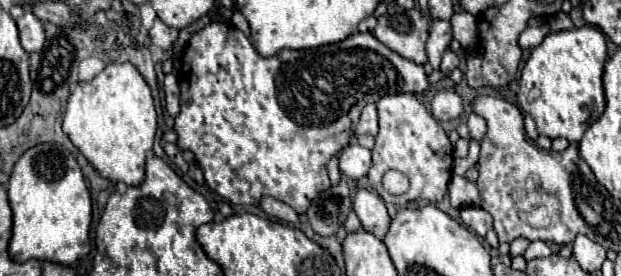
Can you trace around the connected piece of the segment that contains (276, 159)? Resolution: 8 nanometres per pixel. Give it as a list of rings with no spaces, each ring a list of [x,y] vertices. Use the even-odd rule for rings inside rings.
[[[212,21],[208,23],[204,29],[200,29],[198,33],[194,33],[184,49],[184,57],[182,57],[182,65],[184,69],[180,71],[180,113],[176,117],[176,133],[178,133],[178,147],[180,149],[188,149],[196,155],[196,161],[200,165],[200,169],[204,171],[206,183],[210,185],[212,191],[216,191],[218,195],[222,195],[226,201],[236,203],[236,205],[258,205],[260,195],[272,195],[284,203],[288,203],[298,215],[302,215],[308,209],[308,203],[312,199],[316,199],[316,195],[320,195],[320,191],[326,191],[330,187],[330,179],[326,173],[326,165],[330,161],[332,155],[336,155],[346,143],[348,143],[348,133],[352,133],[354,123],[360,117],[360,111],[364,109],[366,103],[374,103],[384,95],[390,93],[422,93],[428,89],[428,79],[424,73],[424,65],[418,65],[410,59],[400,57],[396,51],[388,49],[384,43],[380,43],[372,33],[354,33],[344,41],[332,43],[332,45],[324,45],[324,47],[316,47],[316,49],[302,49],[302,51],[292,51],[292,49],[284,49],[272,57],[262,57],[256,53],[254,45],[250,43],[250,39],[236,29],[230,21]],[[340,135],[344,141],[324,141],[324,139],[332,139]]]

